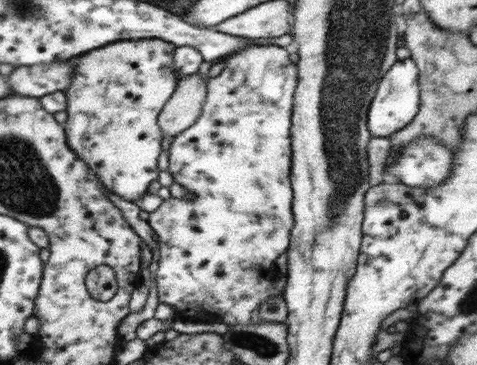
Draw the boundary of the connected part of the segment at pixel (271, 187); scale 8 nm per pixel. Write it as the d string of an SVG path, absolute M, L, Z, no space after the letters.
M251 44L250 46L244 47L240 49L238 52L232 53L230 56L227 55L224 59L224 68L223 71L212 77L208 80L207 84L207 93L205 101L203 102L201 113L199 117L196 119L196 122L188 127L182 133L179 133L177 137L175 137L173 143L171 144L171 148L169 149L169 168L168 172L173 176L174 182L182 185L189 193L193 193L193 199L167 199L166 201L162 201L162 205L156 210L149 214L148 223L153 229L153 231L157 234L159 241L159 269L157 270L157 278L156 278L156 286L158 287L158 299L160 302L166 303L170 305L173 309L176 309L177 318L182 320L195 320L195 321L204 321L204 322L223 322L227 325L237 325L237 324L258 324L263 322L262 317L259 315L258 309L259 306L270 297L273 296L281 296L283 291L280 289L276 289L274 287L274 277L273 274L276 273L276 265L275 259L279 257L279 255L283 255L285 251L288 250L290 244L290 231L294 224L294 215L292 214L292 203L293 203L293 192L290 184L290 173L291 173L291 156L293 156L293 152L291 152L291 116L292 116L292 107L293 100L295 95L295 88L297 85L297 72L296 64L289 60L289 54L284 47L280 47L277 45L269 44L269 45L261 45L261 44Z

